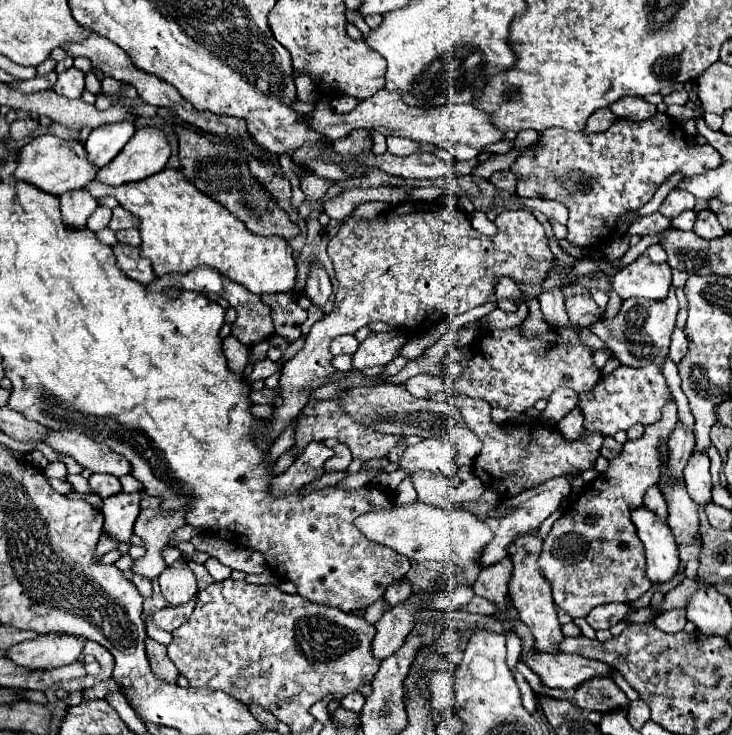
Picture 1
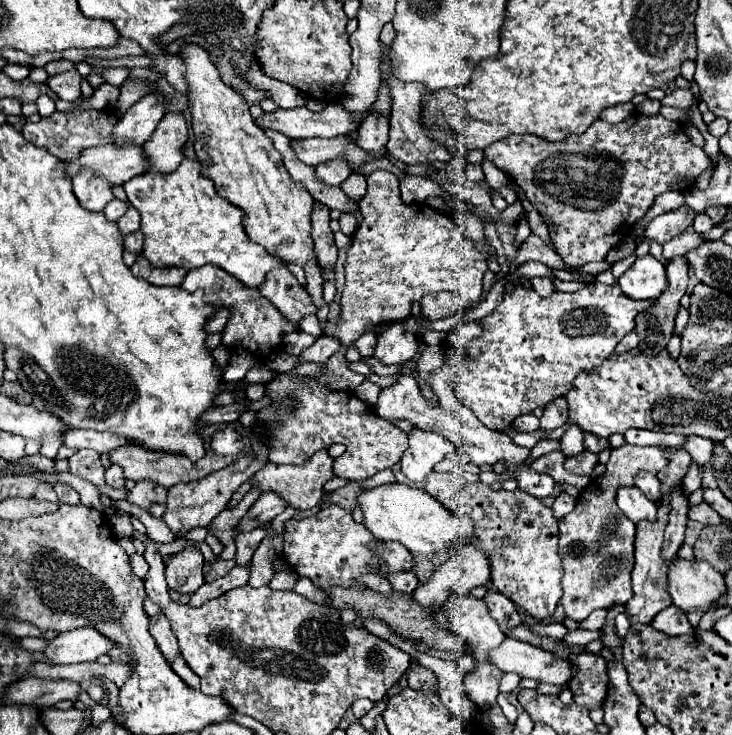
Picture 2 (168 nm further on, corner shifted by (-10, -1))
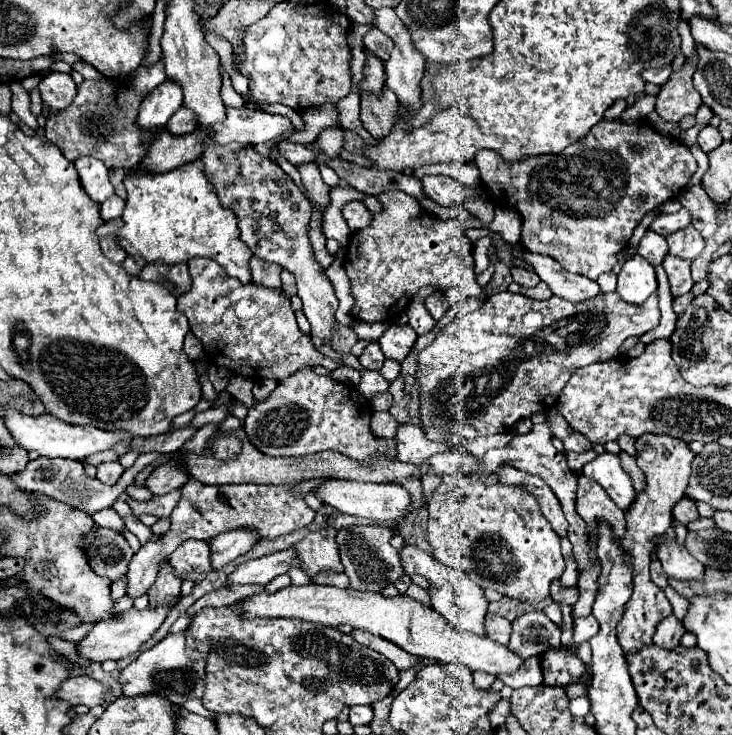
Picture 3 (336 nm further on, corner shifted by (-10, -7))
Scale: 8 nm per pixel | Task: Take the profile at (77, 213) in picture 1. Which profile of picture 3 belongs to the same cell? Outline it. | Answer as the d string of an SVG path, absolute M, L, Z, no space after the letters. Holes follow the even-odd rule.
M83 156L75 160L75 170L79 174L79 182L85 190L85 194L95 200L97 204L105 202L107 198L111 198L113 192L113 184L109 182L109 170L103 162L91 158L91 156Z

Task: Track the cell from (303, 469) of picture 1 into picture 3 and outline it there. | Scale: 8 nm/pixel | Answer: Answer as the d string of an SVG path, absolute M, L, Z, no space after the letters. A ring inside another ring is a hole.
M231 530L227 534L217 534L209 542L211 566L221 568L221 566L237 560L239 556L247 554L259 540L261 540L259 534L255 534L253 530Z

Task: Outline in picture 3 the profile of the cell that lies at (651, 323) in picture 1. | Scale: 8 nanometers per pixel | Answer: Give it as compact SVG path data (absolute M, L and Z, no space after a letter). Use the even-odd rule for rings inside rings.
M665 256L663 260L663 268L669 276L669 284L671 284L671 294L683 296L691 290L693 280L691 280L691 262L683 262L681 258L675 256Z

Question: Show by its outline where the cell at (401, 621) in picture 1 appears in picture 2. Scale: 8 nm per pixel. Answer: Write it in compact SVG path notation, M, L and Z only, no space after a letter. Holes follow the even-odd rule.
M459 546L459 550L437 568L437 572L431 576L431 580L425 586L419 586L413 592L413 598L427 608L427 612L433 612L433 606L443 606L447 596L457 590L457 592L471 592L475 586L485 586L489 582L489 560L487 556L483 556L483 552L479 552L477 548L467 548L467 546Z

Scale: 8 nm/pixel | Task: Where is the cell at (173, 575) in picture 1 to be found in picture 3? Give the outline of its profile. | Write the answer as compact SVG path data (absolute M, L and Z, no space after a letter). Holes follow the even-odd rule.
M187 540L169 556L169 564L177 578L199 584L211 572L209 544L203 540Z

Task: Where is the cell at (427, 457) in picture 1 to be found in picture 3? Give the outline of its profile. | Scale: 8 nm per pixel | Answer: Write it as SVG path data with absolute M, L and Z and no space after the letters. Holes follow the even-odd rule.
M401 424L397 430L397 458L399 462L407 462L413 466L427 466L427 458L431 454L447 452L449 446L439 440L427 440L423 434L421 426L411 426L411 424Z

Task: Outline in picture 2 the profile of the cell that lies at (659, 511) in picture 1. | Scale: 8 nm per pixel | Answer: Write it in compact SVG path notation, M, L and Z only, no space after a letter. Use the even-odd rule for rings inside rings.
M637 472L635 476L635 486L649 498L649 500L657 500L659 498L659 480L655 474L651 472Z

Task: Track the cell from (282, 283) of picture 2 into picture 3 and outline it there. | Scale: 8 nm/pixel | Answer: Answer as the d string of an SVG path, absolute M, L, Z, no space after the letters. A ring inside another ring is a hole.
M251 258L251 276L253 276L253 282L263 286L263 288L269 288L269 290L281 290L281 266L279 264L269 264L269 262L263 262L259 258Z

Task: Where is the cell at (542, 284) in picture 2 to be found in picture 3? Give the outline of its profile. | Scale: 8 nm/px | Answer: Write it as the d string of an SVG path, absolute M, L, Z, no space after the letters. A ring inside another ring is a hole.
M513 268L511 270L513 274L513 280L525 288L531 288L531 286L537 286L539 284L539 276L535 272L529 272L525 268Z

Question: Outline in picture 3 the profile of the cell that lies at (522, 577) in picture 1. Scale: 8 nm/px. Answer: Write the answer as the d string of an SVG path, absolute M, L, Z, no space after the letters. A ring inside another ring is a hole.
M443 476L441 484L431 494L429 502L429 534L427 540L433 548L433 554L439 562L471 574L469 578L481 588L491 588L503 596L517 600L549 600L549 588L555 580L561 578L565 570L565 560L561 554L561 538L551 530L551 524L539 510L533 494L519 486L503 484L485 484L471 482L467 476Z

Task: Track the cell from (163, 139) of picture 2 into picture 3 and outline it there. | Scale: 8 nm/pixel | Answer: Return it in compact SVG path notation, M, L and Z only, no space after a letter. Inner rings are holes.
M179 108L179 110L171 116L171 120L167 122L165 128L167 128L167 132L171 132L171 134L175 134L175 136L189 134L189 132L195 130L193 118L195 118L195 114L191 114L191 110L187 110L187 108Z

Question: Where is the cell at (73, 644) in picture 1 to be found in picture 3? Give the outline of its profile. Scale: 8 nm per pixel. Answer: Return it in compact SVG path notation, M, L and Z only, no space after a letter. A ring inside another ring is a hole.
M159 606L157 610L137 610L137 608L129 608L125 612L125 618L121 620L109 620L109 622L97 622L93 626L93 630L81 640L77 642L77 654L89 662L105 662L105 660L119 660L125 658L133 652L139 650L139 646L143 642L147 642L151 638L151 634L163 624L163 620L167 618L171 606Z

